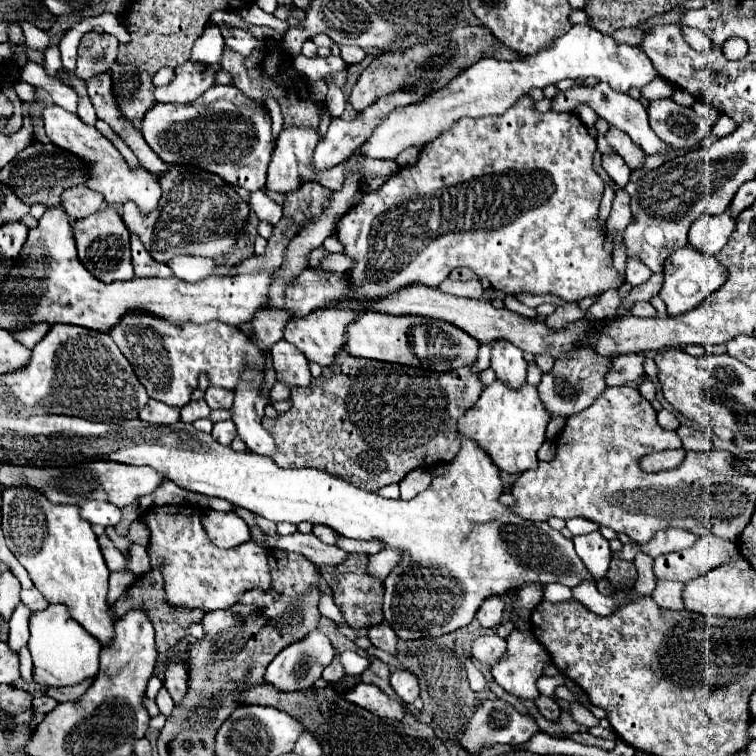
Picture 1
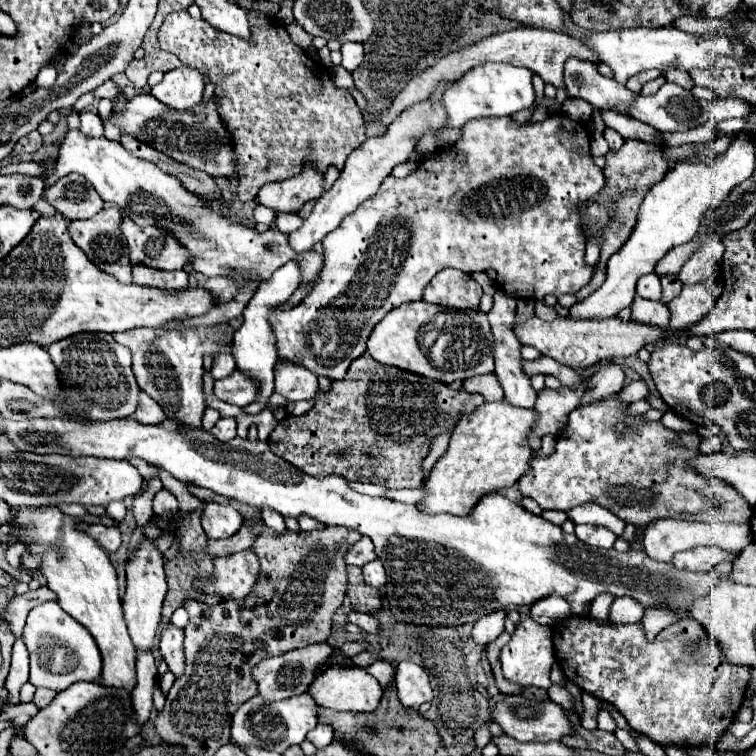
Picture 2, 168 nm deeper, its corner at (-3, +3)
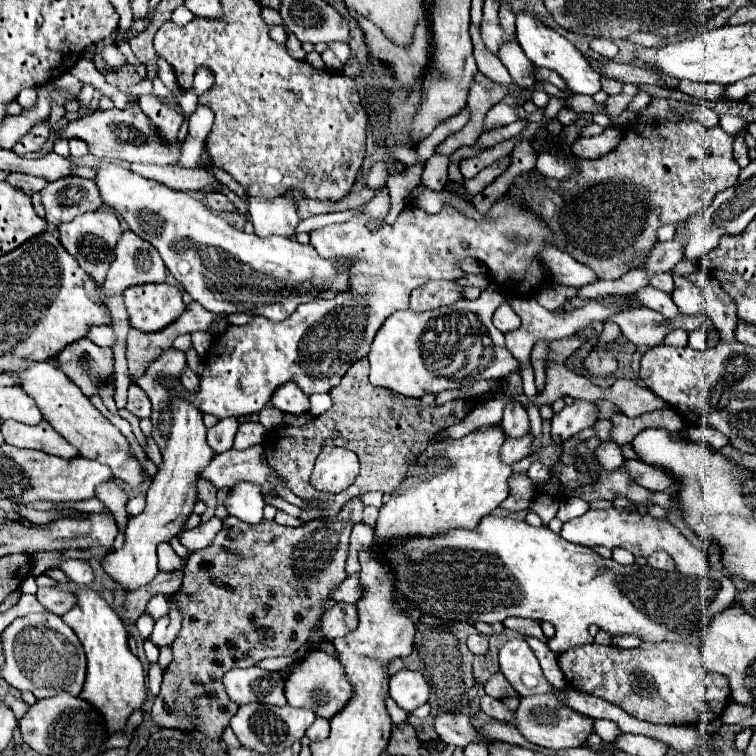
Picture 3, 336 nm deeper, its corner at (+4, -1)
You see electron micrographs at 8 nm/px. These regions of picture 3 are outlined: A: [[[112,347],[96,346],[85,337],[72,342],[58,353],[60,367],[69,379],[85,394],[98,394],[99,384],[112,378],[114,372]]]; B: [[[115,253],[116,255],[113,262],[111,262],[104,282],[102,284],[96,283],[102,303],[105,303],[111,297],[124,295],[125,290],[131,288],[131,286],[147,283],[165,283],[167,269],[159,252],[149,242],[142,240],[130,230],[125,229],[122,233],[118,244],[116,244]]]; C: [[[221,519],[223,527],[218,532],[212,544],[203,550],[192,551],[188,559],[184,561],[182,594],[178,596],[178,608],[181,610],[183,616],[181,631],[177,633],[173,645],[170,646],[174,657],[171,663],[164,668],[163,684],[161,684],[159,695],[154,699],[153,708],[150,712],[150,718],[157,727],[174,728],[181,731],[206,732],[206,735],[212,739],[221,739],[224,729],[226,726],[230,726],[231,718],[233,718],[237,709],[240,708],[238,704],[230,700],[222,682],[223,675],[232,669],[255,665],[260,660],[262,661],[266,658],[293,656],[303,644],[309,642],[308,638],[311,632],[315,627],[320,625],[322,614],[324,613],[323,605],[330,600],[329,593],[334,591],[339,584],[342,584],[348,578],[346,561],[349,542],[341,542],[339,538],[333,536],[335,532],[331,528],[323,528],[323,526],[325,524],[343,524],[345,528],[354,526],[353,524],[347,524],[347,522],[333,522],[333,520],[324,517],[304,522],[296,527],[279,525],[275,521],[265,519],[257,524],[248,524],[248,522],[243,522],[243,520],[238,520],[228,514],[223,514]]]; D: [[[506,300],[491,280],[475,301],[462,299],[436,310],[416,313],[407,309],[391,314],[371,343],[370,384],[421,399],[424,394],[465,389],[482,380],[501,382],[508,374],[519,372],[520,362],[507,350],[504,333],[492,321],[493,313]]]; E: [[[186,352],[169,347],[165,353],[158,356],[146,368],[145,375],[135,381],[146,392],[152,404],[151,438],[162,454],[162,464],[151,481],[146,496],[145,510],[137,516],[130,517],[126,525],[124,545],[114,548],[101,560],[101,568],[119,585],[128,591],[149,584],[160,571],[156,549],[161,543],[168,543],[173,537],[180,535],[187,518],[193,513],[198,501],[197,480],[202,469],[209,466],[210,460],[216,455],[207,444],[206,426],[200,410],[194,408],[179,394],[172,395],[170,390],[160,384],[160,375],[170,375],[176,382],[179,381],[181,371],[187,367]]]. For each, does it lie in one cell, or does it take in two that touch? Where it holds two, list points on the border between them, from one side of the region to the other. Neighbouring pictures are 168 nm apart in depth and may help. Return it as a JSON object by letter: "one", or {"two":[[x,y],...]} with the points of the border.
{"A":"one","B":"one","C":"one","D":"one","E":"one"}

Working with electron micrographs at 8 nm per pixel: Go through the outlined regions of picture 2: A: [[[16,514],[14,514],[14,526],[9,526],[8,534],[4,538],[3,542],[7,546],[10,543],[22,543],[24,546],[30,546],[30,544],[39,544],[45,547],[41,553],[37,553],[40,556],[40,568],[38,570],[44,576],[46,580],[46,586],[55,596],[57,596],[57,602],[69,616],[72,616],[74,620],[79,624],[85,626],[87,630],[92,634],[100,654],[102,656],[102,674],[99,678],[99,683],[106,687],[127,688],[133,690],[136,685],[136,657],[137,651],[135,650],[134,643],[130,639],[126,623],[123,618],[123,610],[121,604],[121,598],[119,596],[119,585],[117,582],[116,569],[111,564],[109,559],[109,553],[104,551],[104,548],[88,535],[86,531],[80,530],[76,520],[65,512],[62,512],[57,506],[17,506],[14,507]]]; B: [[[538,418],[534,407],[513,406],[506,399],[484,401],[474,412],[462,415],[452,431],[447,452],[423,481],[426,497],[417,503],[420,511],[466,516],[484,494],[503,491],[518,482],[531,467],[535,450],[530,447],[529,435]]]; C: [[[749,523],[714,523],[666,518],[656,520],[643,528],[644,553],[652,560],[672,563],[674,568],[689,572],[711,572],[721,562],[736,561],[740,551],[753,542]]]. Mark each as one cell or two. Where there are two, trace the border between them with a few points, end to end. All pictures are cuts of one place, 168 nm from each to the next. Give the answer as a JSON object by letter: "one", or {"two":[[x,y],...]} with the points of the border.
{"A":"one","B":"one","C":{"two":[[739,552],[724,550],[716,545],[703,544],[679,551],[671,559],[671,562]]}}

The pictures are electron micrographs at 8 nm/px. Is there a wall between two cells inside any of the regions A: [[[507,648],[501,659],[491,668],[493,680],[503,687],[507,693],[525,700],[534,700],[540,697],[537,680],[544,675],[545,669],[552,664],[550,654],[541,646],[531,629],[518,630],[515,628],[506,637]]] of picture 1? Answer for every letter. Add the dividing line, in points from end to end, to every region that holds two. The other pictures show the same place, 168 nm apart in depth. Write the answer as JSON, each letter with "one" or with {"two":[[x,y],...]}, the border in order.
{"A":"one"}

